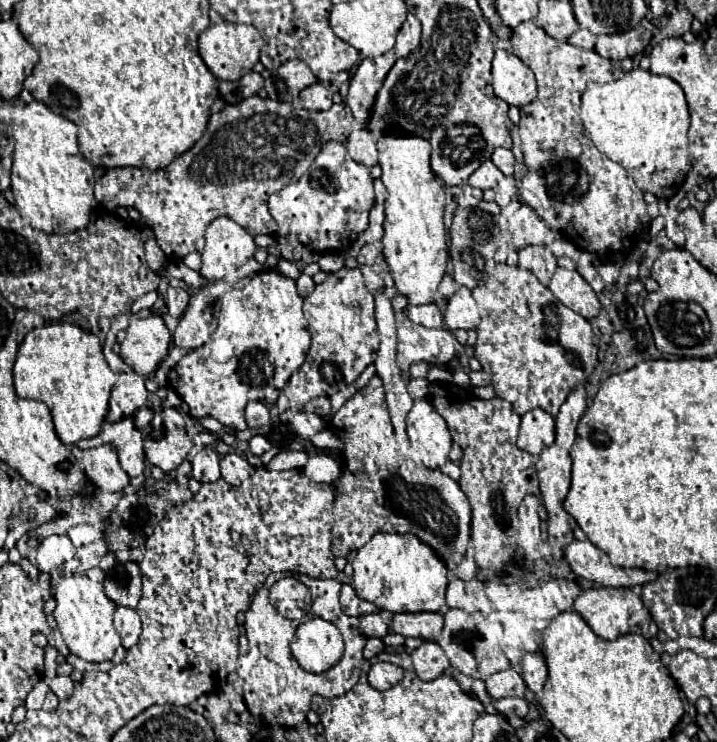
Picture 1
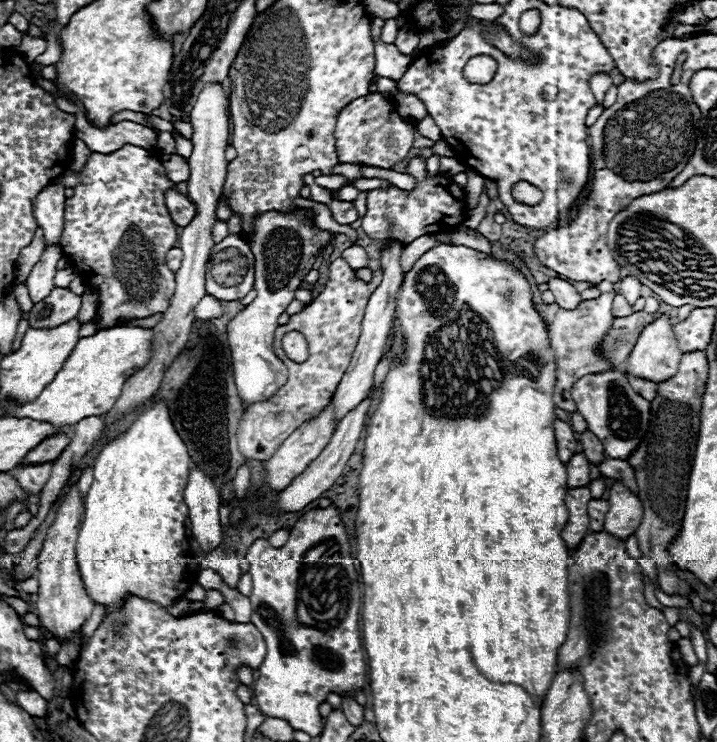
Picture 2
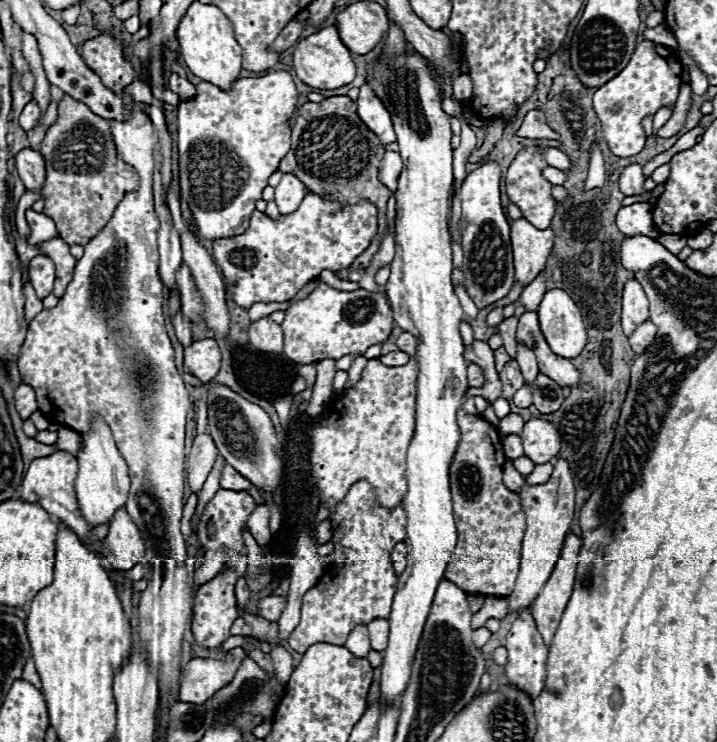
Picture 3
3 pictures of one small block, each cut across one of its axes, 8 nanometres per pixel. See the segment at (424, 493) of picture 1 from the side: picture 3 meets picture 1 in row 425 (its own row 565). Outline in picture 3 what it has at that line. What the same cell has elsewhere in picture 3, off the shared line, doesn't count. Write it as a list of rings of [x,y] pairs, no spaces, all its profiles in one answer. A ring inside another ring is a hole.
[[[366,480],[352,484],[348,494],[336,504],[330,516],[334,536],[334,572],[330,580],[322,580],[302,598],[300,624],[290,634],[290,648],[304,654],[316,642],[344,646],[350,630],[356,624],[368,624],[374,618],[388,618],[390,604],[396,592],[398,576],[390,566],[394,544],[406,538],[404,506],[384,508],[376,500],[374,488]]]

